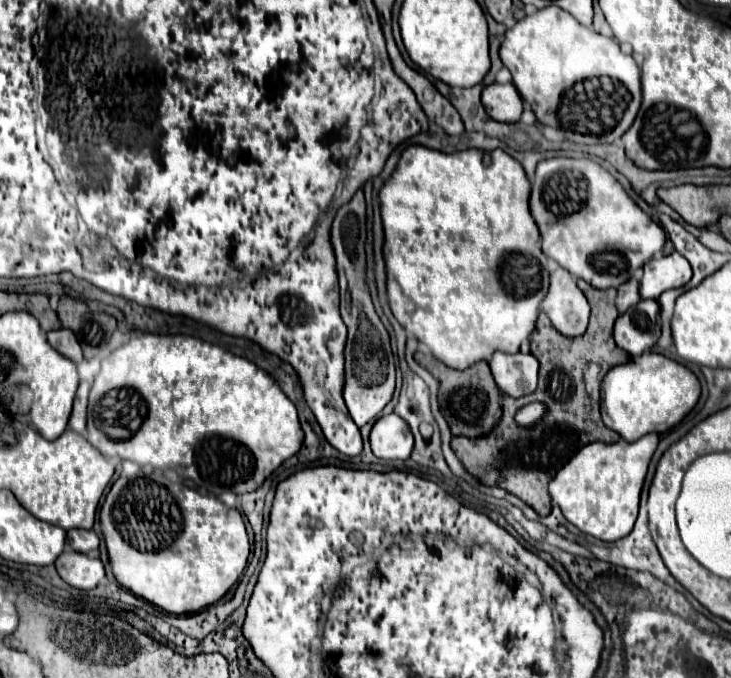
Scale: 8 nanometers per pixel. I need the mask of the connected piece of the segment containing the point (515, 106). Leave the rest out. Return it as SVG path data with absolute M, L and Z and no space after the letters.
M513 83L487 85L481 93L481 101L489 117L493 117L495 121L503 121L503 123L519 121L521 111L523 111L523 99L517 93Z

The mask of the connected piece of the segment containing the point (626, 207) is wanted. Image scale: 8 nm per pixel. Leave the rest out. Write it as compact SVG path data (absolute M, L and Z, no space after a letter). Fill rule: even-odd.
M557 157L541 161L535 171L529 207L541 231L543 253L549 259L555 259L573 277L583 279L597 289L619 287L629 281L633 271L643 267L643 263L647 263L653 253L661 251L665 245L665 231L637 207L637 203L625 193L621 183L609 171L591 159Z

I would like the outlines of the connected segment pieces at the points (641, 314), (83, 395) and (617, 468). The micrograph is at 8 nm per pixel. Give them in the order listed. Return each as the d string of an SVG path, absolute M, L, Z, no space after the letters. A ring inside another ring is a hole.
M653 299L639 301L635 307L627 309L615 321L617 347L625 349L633 357L651 349L661 333L657 317L659 317L659 303Z
M81 381L75 401L73 401L73 413L69 419L69 429L87 435L87 395L89 395L91 385L87 381Z
M647 433L635 443L619 439L617 443L585 445L549 483L549 495L561 507L565 519L581 533L601 541L617 541L631 533L637 519L639 495L645 481L649 459L659 443L657 433Z

